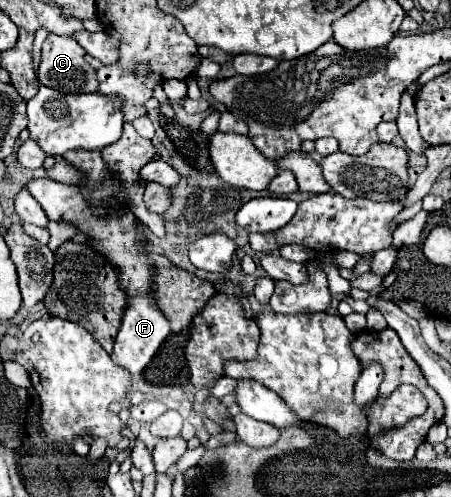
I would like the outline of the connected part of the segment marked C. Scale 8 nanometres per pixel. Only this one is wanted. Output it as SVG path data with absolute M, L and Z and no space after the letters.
M50 33L42 45L38 81L62 93L98 91L96 71L84 61L86 51L72 39Z

